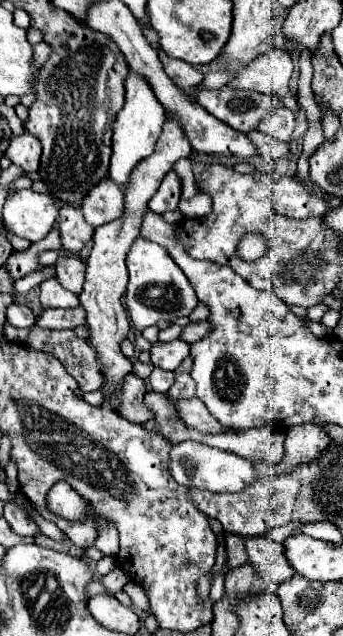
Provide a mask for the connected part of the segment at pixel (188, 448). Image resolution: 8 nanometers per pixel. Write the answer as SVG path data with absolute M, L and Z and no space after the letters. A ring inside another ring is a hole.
M185 441L171 447L169 453L169 471L171 477L185 487L197 487L207 489L213 493L239 493L245 487L249 487L255 479L253 463L245 457L239 457L229 451L219 451L207 445L199 445L197 441Z

